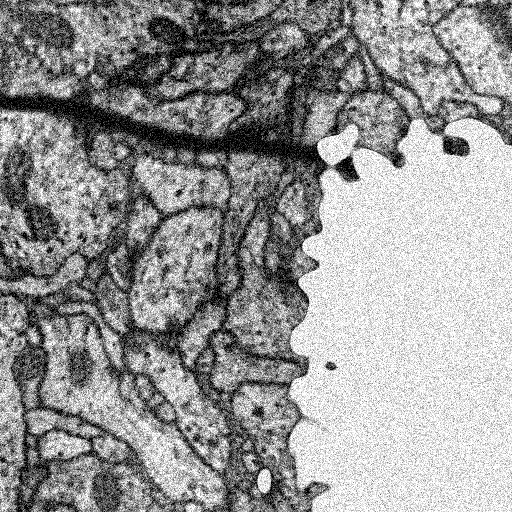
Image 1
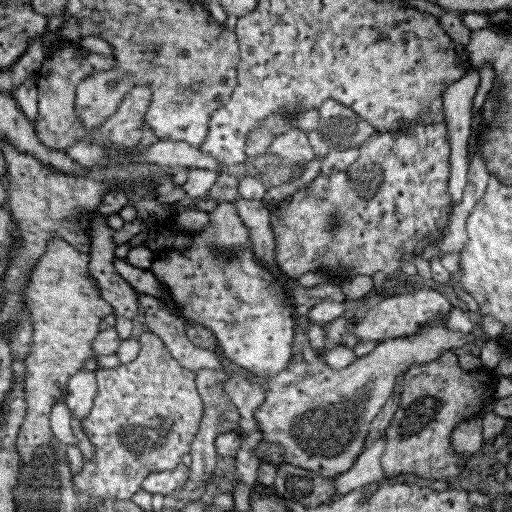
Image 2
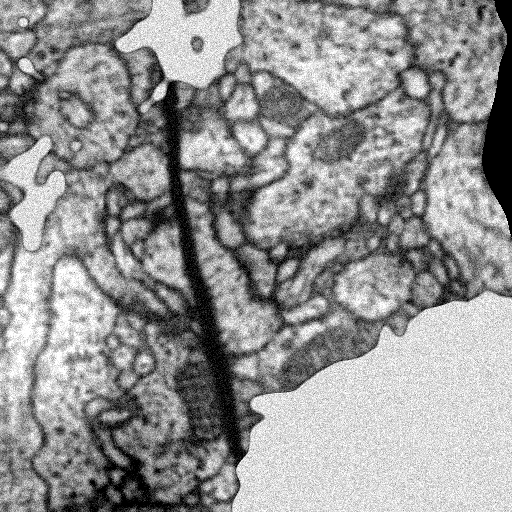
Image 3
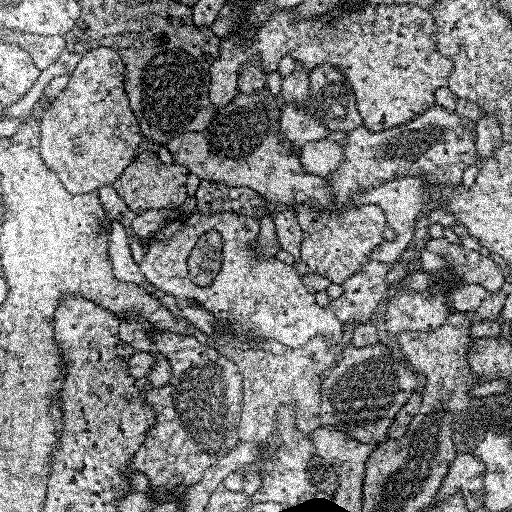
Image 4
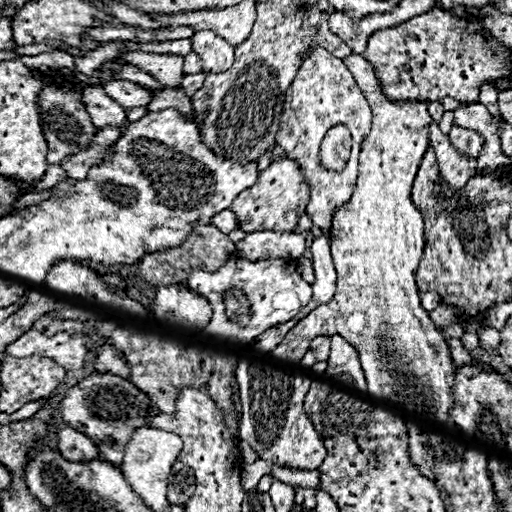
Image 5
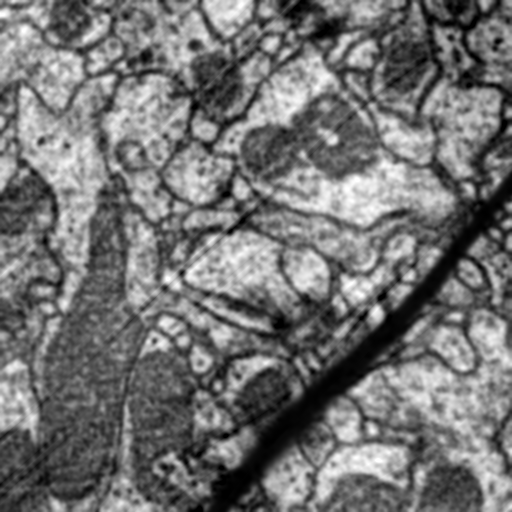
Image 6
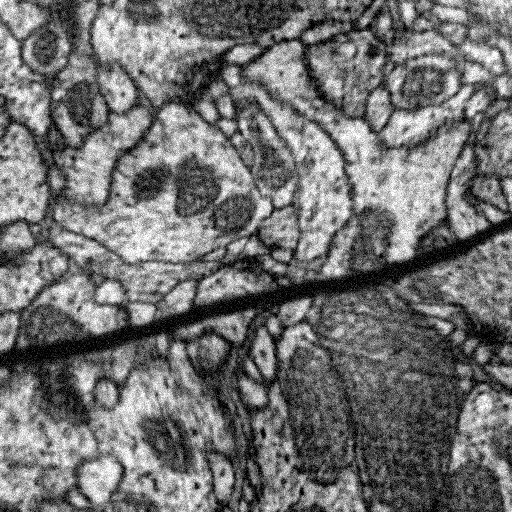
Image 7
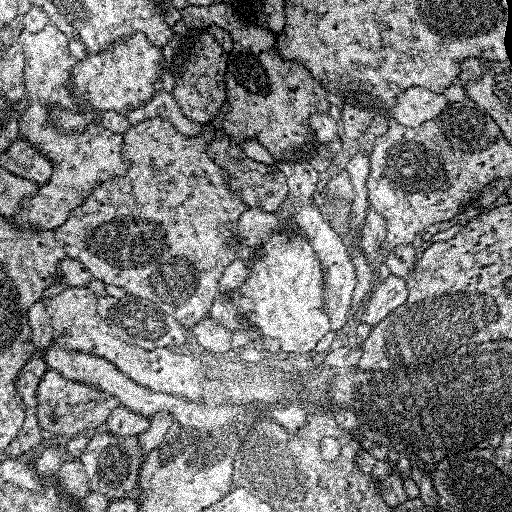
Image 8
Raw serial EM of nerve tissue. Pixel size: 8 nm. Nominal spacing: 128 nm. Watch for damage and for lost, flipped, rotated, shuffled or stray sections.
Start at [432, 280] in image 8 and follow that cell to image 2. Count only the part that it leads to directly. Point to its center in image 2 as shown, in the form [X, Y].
[65, 303]

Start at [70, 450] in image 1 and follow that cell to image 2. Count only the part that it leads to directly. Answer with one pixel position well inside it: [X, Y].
[368, 468]

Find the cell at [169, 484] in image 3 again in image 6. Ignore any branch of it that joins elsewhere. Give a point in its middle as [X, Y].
[265, 392]

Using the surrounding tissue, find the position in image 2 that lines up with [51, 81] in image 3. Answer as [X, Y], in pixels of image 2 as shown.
[77, 57]

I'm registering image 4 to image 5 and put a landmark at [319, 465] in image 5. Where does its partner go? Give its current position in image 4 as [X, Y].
[150, 472]

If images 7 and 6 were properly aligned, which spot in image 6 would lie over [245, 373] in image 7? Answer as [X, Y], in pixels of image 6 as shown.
[226, 372]

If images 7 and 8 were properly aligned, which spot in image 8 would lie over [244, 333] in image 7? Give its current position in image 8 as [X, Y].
[372, 287]

